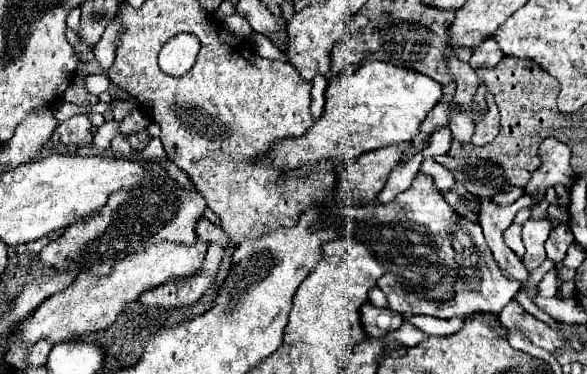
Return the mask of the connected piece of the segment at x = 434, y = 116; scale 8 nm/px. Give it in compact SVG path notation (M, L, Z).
M439 103L439 105L437 105L437 107L427 115L427 119L425 119L425 121L423 121L423 125L421 125L421 133L413 139L413 143L415 143L415 147L417 147L417 149L421 149L421 147L423 147L423 143L427 141L427 137L429 137L437 127L447 125L449 111L451 111L451 107L449 107L449 105L445 107L445 103Z

